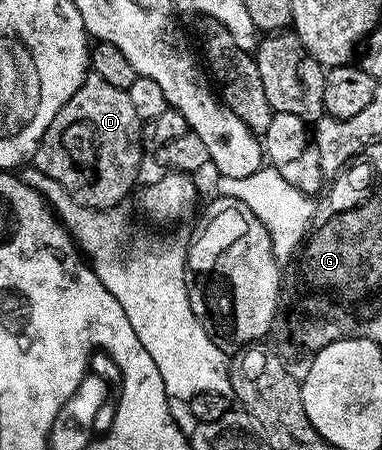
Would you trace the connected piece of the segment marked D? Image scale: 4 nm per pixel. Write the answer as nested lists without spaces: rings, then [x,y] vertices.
[[[90,73],[68,97],[68,101],[52,117],[52,125],[44,133],[40,145],[36,149],[32,163],[43,172],[45,178],[59,183],[62,188],[82,207],[94,207],[97,211],[109,211],[119,206],[118,202],[129,193],[138,179],[138,166],[142,163],[142,125],[144,120],[132,106],[129,91],[116,89],[116,85],[108,85],[104,77]]]

